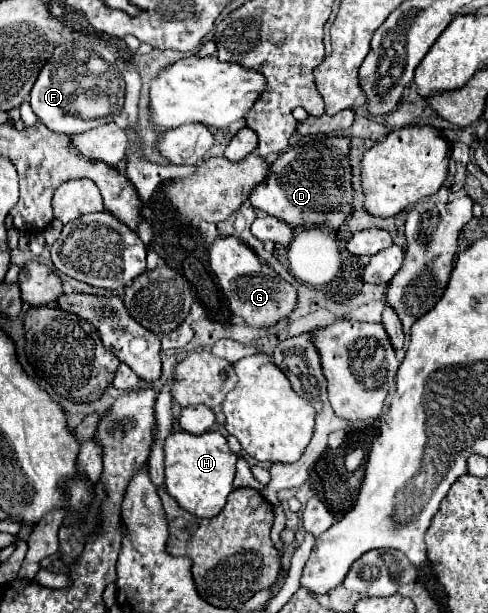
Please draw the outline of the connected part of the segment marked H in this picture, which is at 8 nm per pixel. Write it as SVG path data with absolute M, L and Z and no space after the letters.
M175 431L169 435L169 439L165 439L165 487L167 493L189 513L197 515L197 517L215 517L217 513L221 513L221 509L227 503L227 495L233 491L233 479L235 479L235 463L237 463L237 455L229 449L227 439L219 433L219 431L207 431L201 435L191 435L185 431Z

